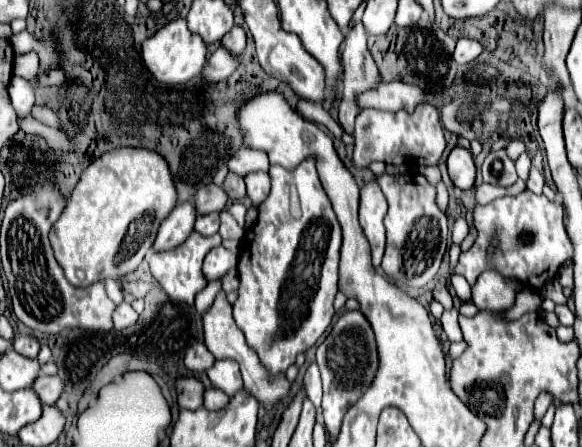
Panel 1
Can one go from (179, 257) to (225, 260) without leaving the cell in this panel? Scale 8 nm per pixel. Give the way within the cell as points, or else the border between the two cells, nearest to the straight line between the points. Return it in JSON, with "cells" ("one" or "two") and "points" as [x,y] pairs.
{"cells":"two","points":[[207,283],[204,273],[202,272],[203,261],[206,257],[206,254],[208,254],[208,252],[210,252],[212,248],[217,248]]}

